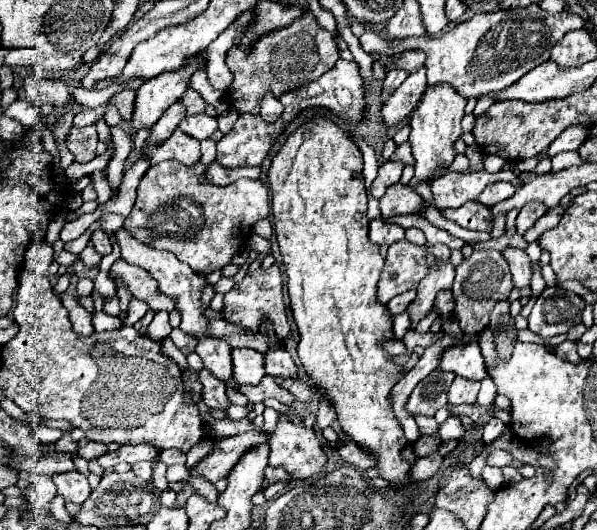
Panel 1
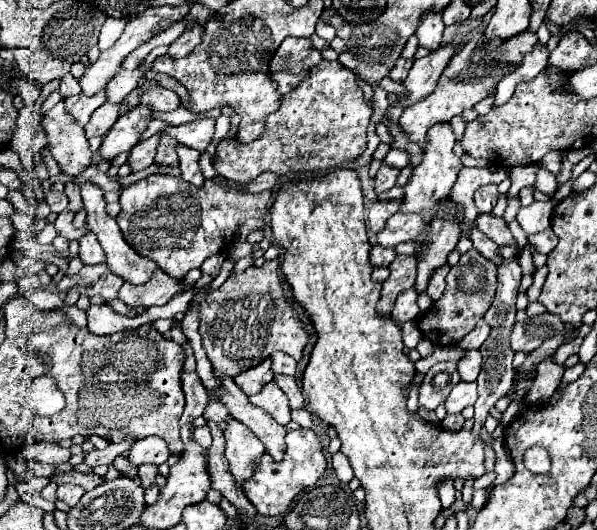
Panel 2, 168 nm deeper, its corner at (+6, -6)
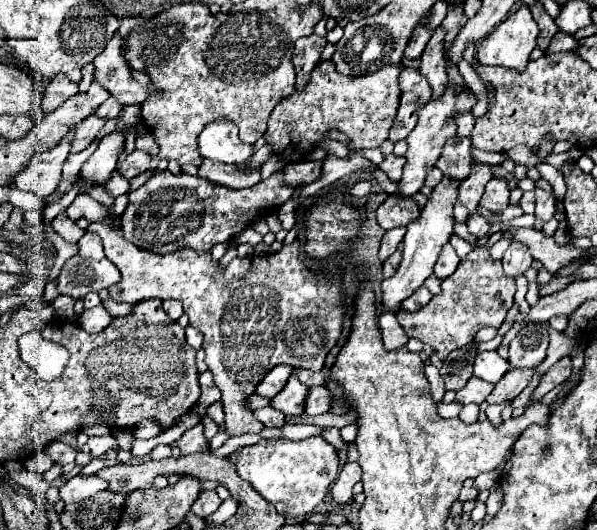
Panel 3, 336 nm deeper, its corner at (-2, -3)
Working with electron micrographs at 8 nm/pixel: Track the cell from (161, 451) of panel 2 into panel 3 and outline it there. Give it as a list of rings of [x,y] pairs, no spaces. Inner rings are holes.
[[[198,423],[196,427],[188,429],[178,441],[178,449],[182,453],[198,453],[198,451],[206,451],[208,449],[208,443],[204,439],[204,433],[202,433],[202,423]]]

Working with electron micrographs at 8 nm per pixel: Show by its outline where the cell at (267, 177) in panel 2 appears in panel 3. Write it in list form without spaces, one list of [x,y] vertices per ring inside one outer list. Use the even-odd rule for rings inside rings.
[[[302,161],[302,163],[288,163],[282,169],[284,183],[290,187],[302,187],[312,183],[322,169],[322,161]]]

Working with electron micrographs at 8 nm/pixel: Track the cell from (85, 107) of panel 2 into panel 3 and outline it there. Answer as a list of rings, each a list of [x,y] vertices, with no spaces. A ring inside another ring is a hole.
[[[72,125],[52,149],[34,155],[30,165],[16,175],[14,185],[22,191],[36,193],[40,199],[46,199],[62,179],[62,165],[70,155],[70,145],[76,135],[76,127],[78,125]]]

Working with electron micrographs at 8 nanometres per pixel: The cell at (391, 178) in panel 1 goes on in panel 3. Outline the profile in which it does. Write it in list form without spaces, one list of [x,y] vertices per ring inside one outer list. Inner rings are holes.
[[[388,155],[382,163],[380,163],[380,169],[388,175],[390,181],[400,181],[400,175],[402,175],[402,169],[404,169],[404,161],[406,157],[396,157],[396,155]]]

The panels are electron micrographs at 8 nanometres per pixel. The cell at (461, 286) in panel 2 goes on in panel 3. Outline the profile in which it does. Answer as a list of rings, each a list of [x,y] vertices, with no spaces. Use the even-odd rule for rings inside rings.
[[[504,229],[492,234],[486,245],[474,247],[458,265],[458,269],[442,281],[442,293],[432,297],[432,301],[416,313],[402,311],[396,315],[408,337],[420,339],[422,343],[432,345],[440,359],[450,351],[472,341],[480,327],[500,327],[508,309],[514,305],[516,283],[504,275],[502,261],[490,257],[490,247],[503,238]]]

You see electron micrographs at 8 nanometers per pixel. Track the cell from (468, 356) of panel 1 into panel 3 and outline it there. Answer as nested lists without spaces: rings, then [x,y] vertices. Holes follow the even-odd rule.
[[[482,351],[474,359],[474,377],[480,377],[488,383],[498,383],[508,369],[508,361],[502,359],[496,351]]]

